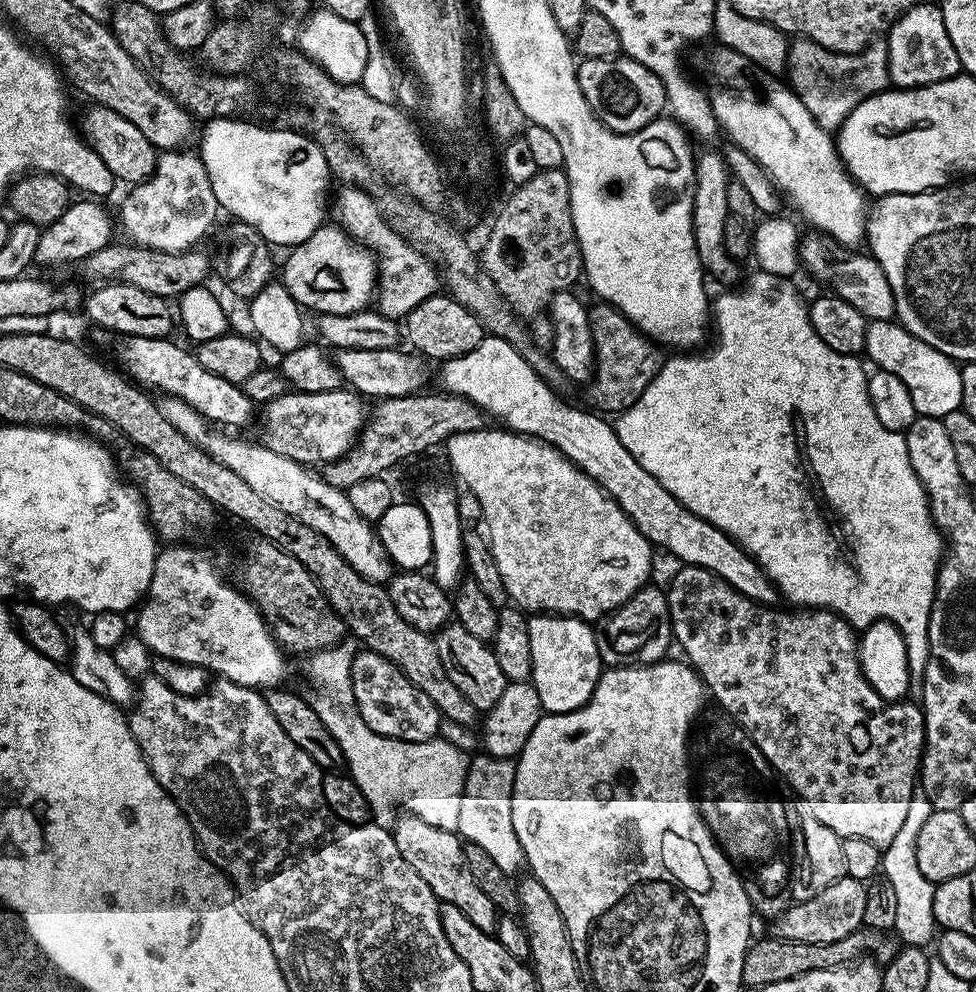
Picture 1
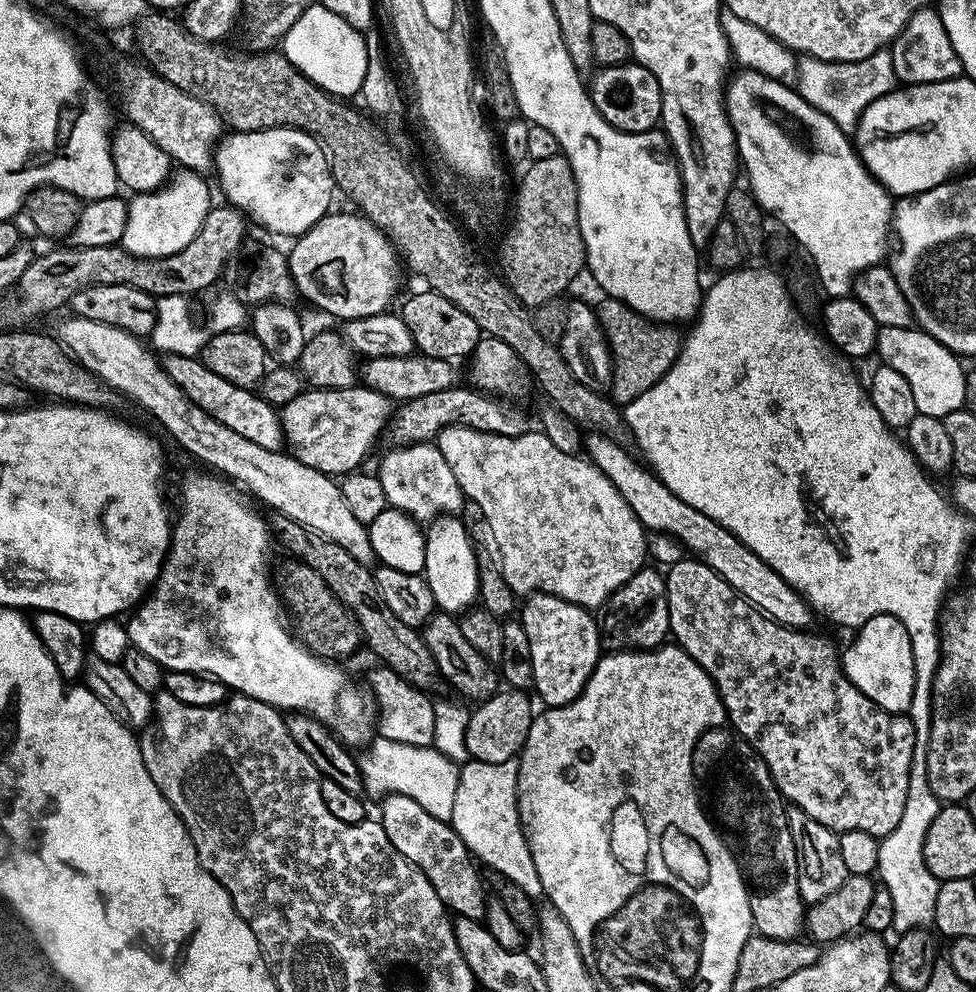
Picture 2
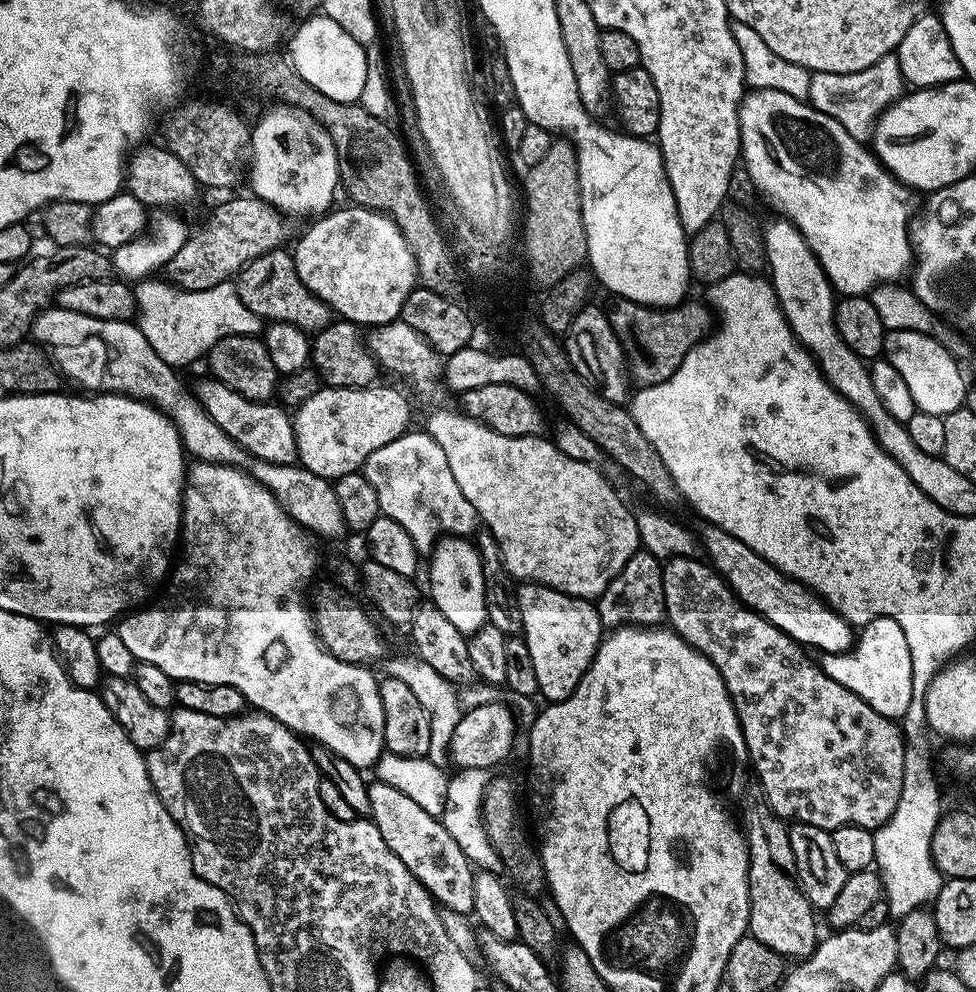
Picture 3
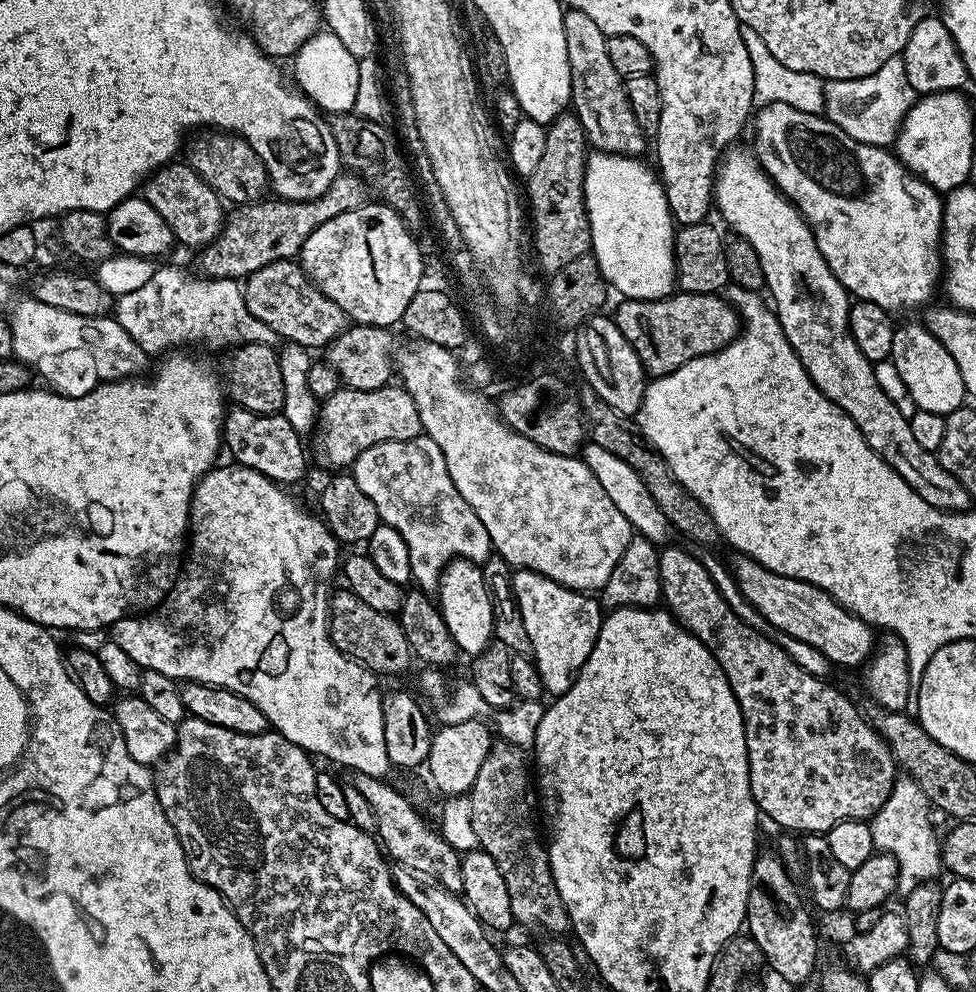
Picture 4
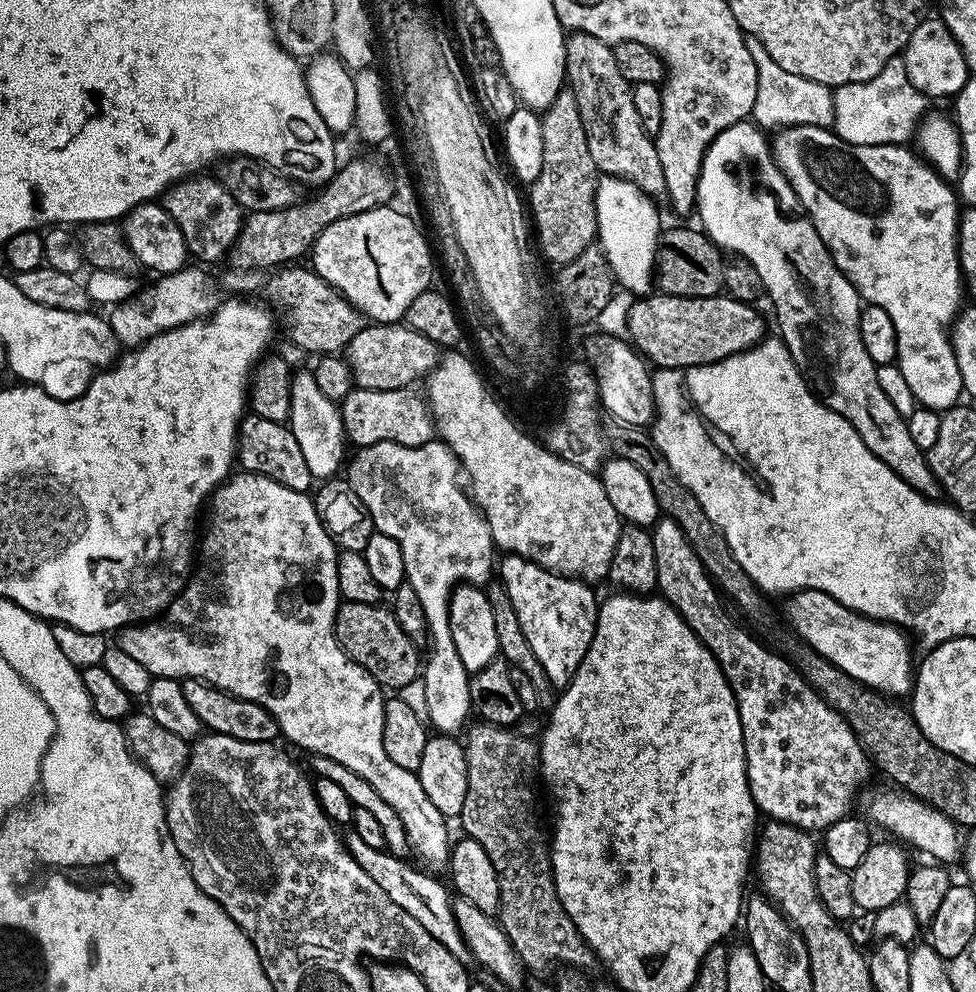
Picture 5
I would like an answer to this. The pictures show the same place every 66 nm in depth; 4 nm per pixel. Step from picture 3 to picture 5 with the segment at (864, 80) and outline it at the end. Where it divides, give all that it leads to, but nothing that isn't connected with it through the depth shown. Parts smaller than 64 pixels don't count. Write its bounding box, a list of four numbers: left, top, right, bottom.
[832,58,930,146]

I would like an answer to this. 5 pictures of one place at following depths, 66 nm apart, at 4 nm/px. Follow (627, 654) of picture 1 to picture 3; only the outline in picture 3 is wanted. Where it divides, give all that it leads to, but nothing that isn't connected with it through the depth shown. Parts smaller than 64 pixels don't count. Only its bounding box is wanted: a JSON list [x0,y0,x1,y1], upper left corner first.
[595,550,666,630]

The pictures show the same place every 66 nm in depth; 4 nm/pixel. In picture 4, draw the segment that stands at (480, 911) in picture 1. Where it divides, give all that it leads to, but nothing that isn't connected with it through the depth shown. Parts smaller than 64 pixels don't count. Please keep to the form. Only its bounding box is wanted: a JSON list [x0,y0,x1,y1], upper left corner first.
[354,772,462,893]

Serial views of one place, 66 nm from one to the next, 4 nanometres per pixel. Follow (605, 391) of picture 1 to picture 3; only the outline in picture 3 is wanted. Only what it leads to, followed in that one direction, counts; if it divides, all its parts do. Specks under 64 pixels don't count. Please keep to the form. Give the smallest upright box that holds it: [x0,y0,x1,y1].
[606,298,714,388]

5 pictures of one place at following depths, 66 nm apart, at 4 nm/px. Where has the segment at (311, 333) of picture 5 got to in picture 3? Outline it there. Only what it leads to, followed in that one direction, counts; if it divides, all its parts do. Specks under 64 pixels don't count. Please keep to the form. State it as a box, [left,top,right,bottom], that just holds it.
[236,248,334,332]

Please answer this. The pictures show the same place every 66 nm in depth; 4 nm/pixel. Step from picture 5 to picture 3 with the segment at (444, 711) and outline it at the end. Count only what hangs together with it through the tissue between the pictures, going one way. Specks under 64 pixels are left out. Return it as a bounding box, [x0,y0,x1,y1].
[362,430,478,554]

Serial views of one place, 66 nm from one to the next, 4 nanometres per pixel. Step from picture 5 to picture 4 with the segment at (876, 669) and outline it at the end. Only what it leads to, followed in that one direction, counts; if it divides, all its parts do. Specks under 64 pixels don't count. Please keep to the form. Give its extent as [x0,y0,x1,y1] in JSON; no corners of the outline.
[730,555,874,668]

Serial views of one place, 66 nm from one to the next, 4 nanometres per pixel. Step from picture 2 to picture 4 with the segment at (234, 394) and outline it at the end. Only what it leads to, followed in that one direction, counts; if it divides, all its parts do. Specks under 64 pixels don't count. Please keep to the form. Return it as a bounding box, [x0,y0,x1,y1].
[222,406,308,486]

